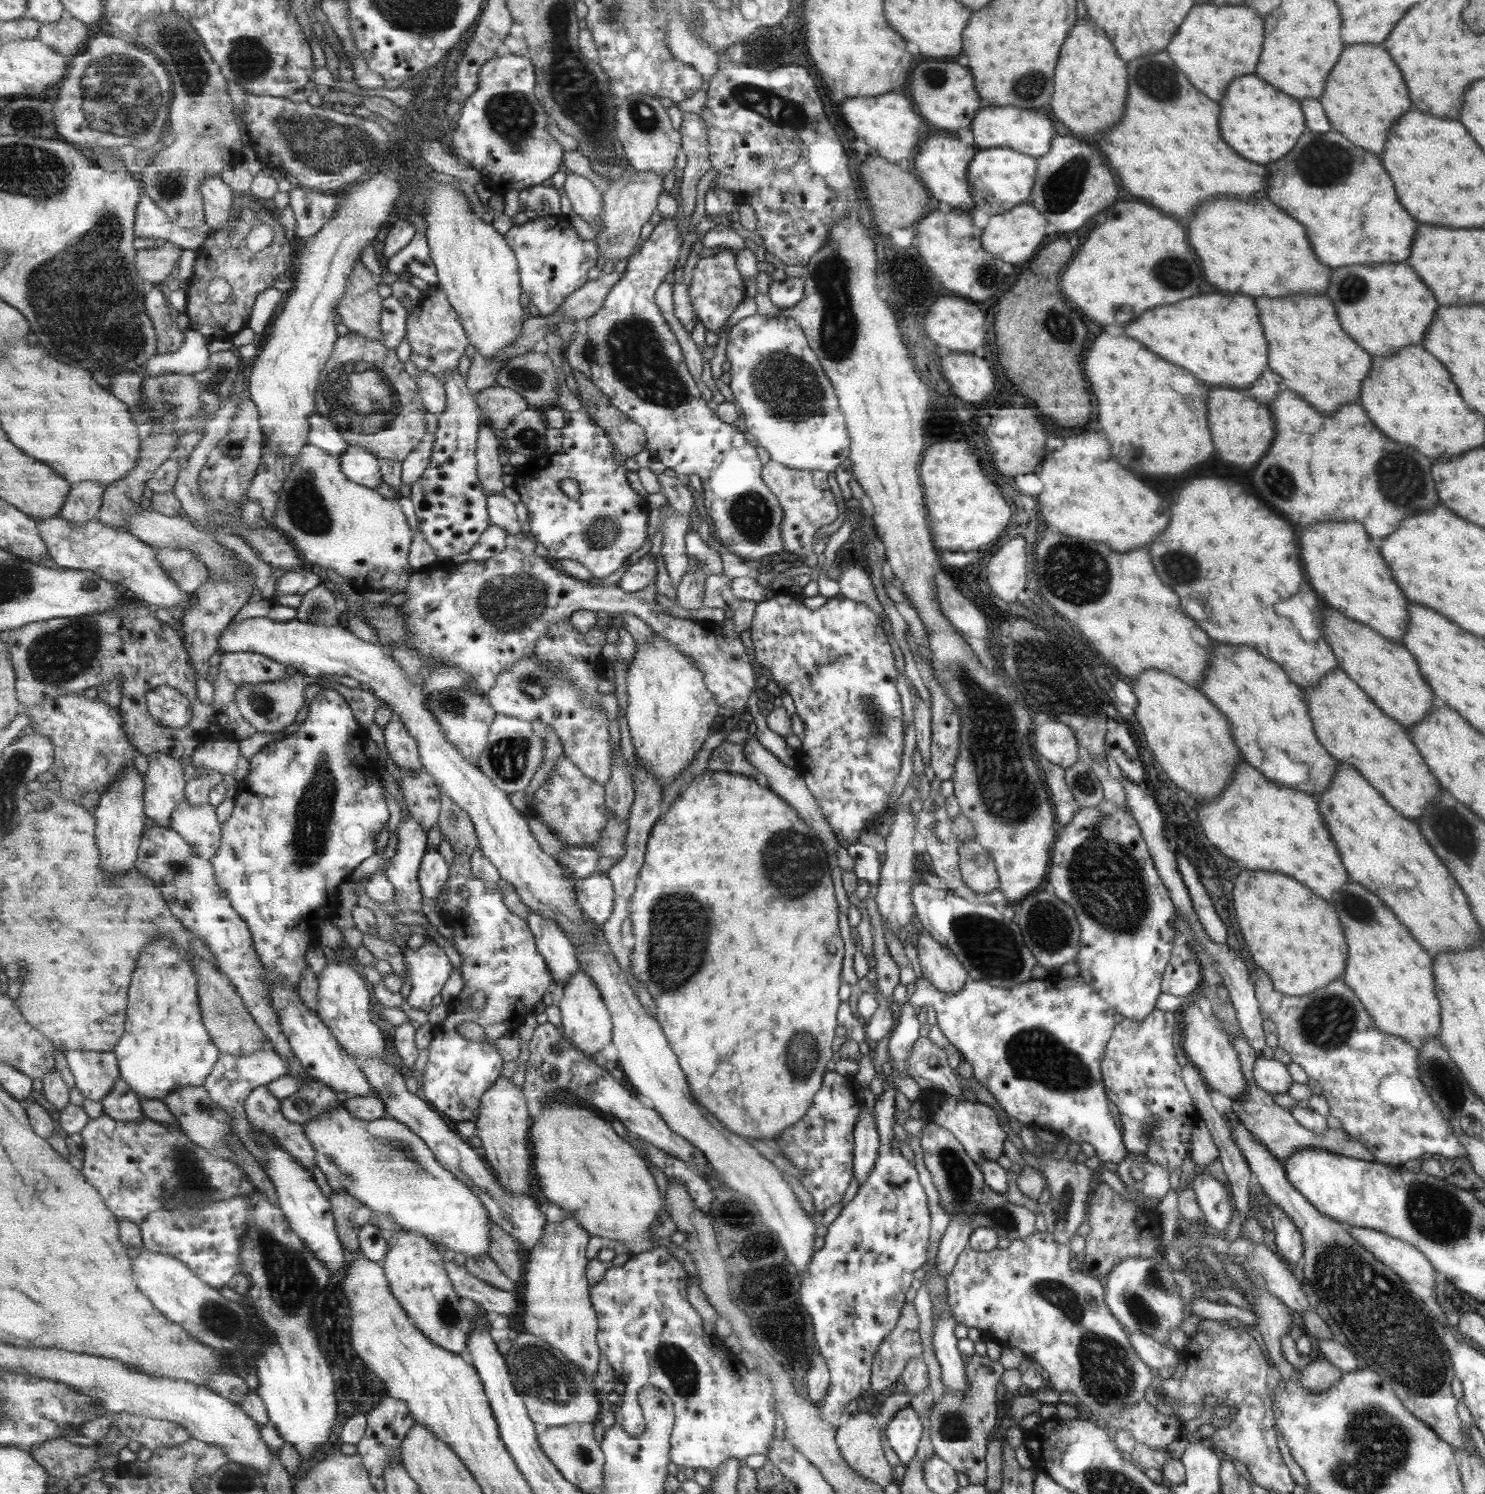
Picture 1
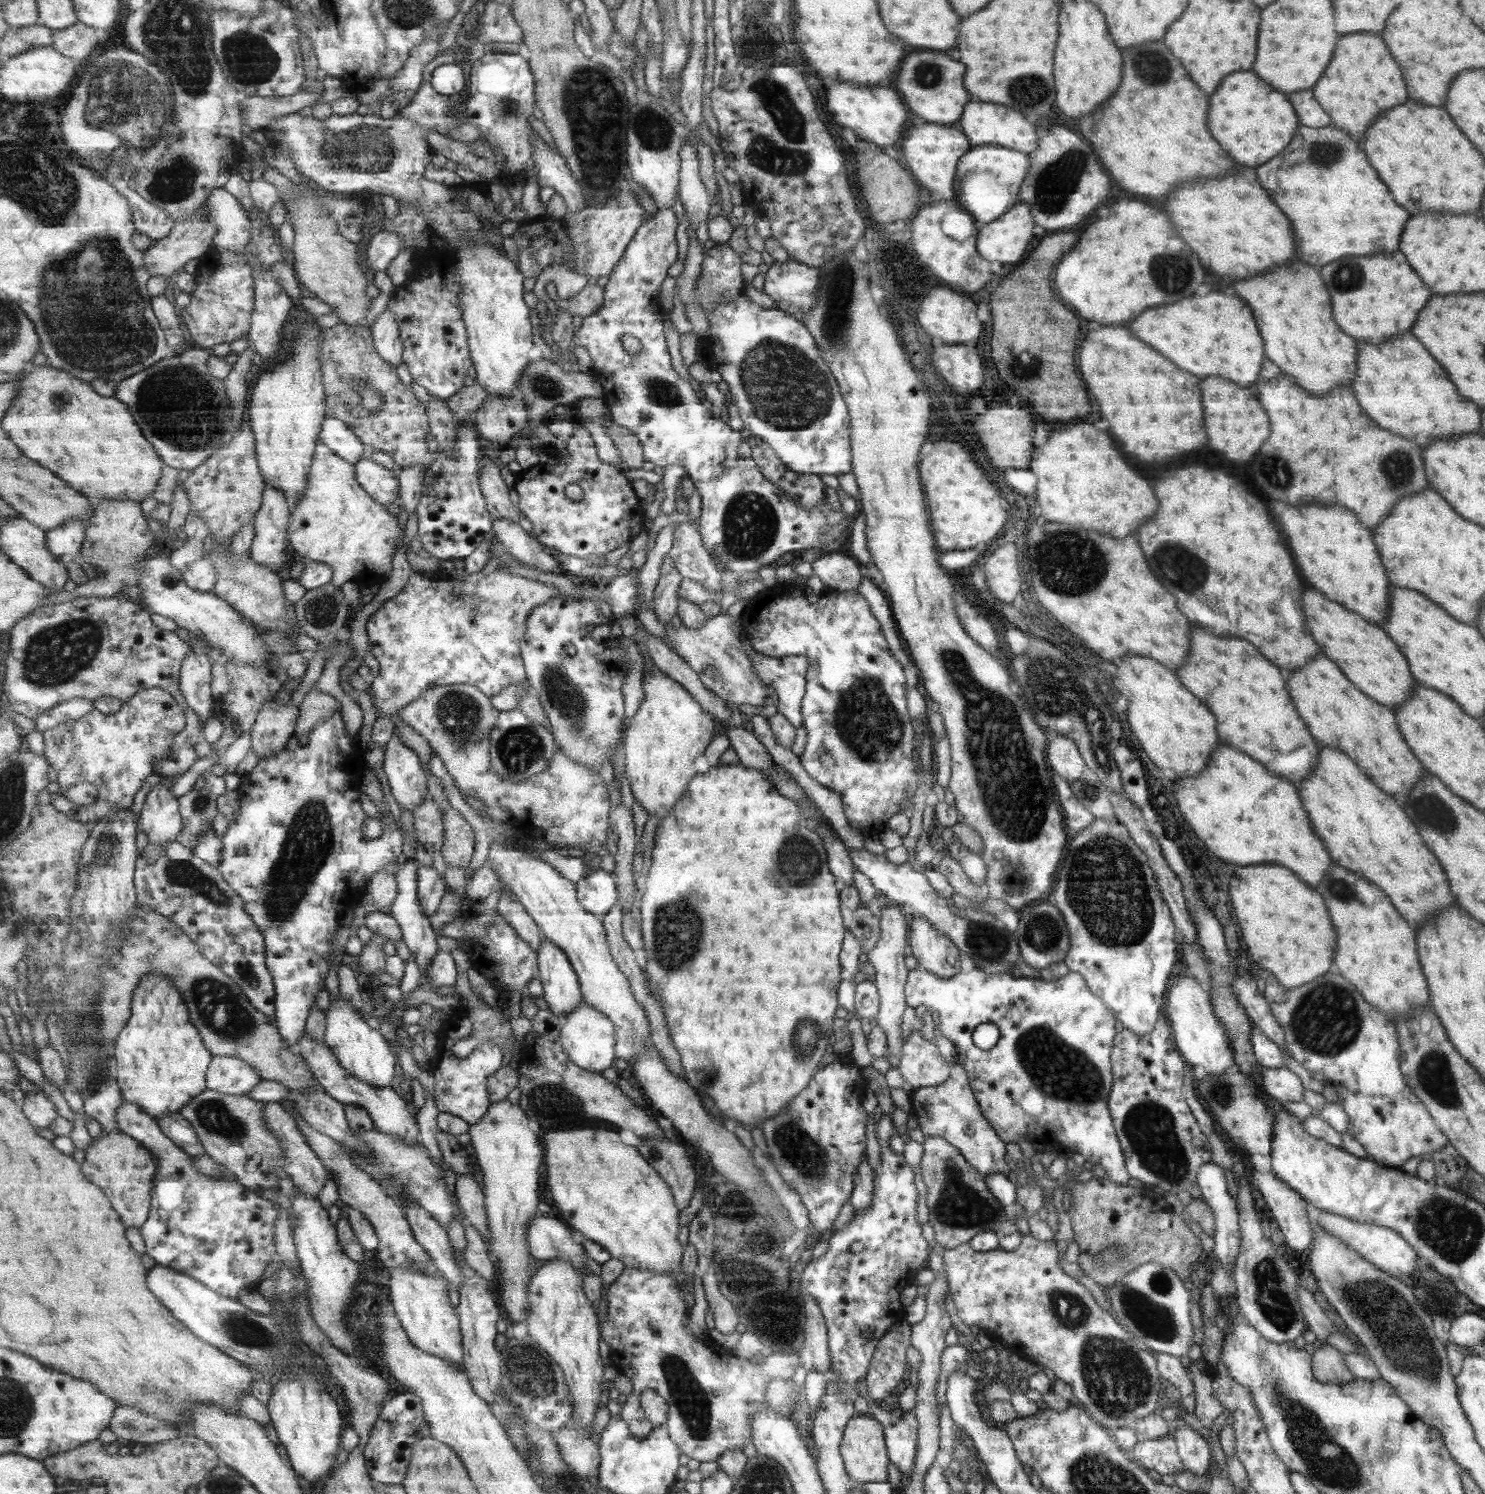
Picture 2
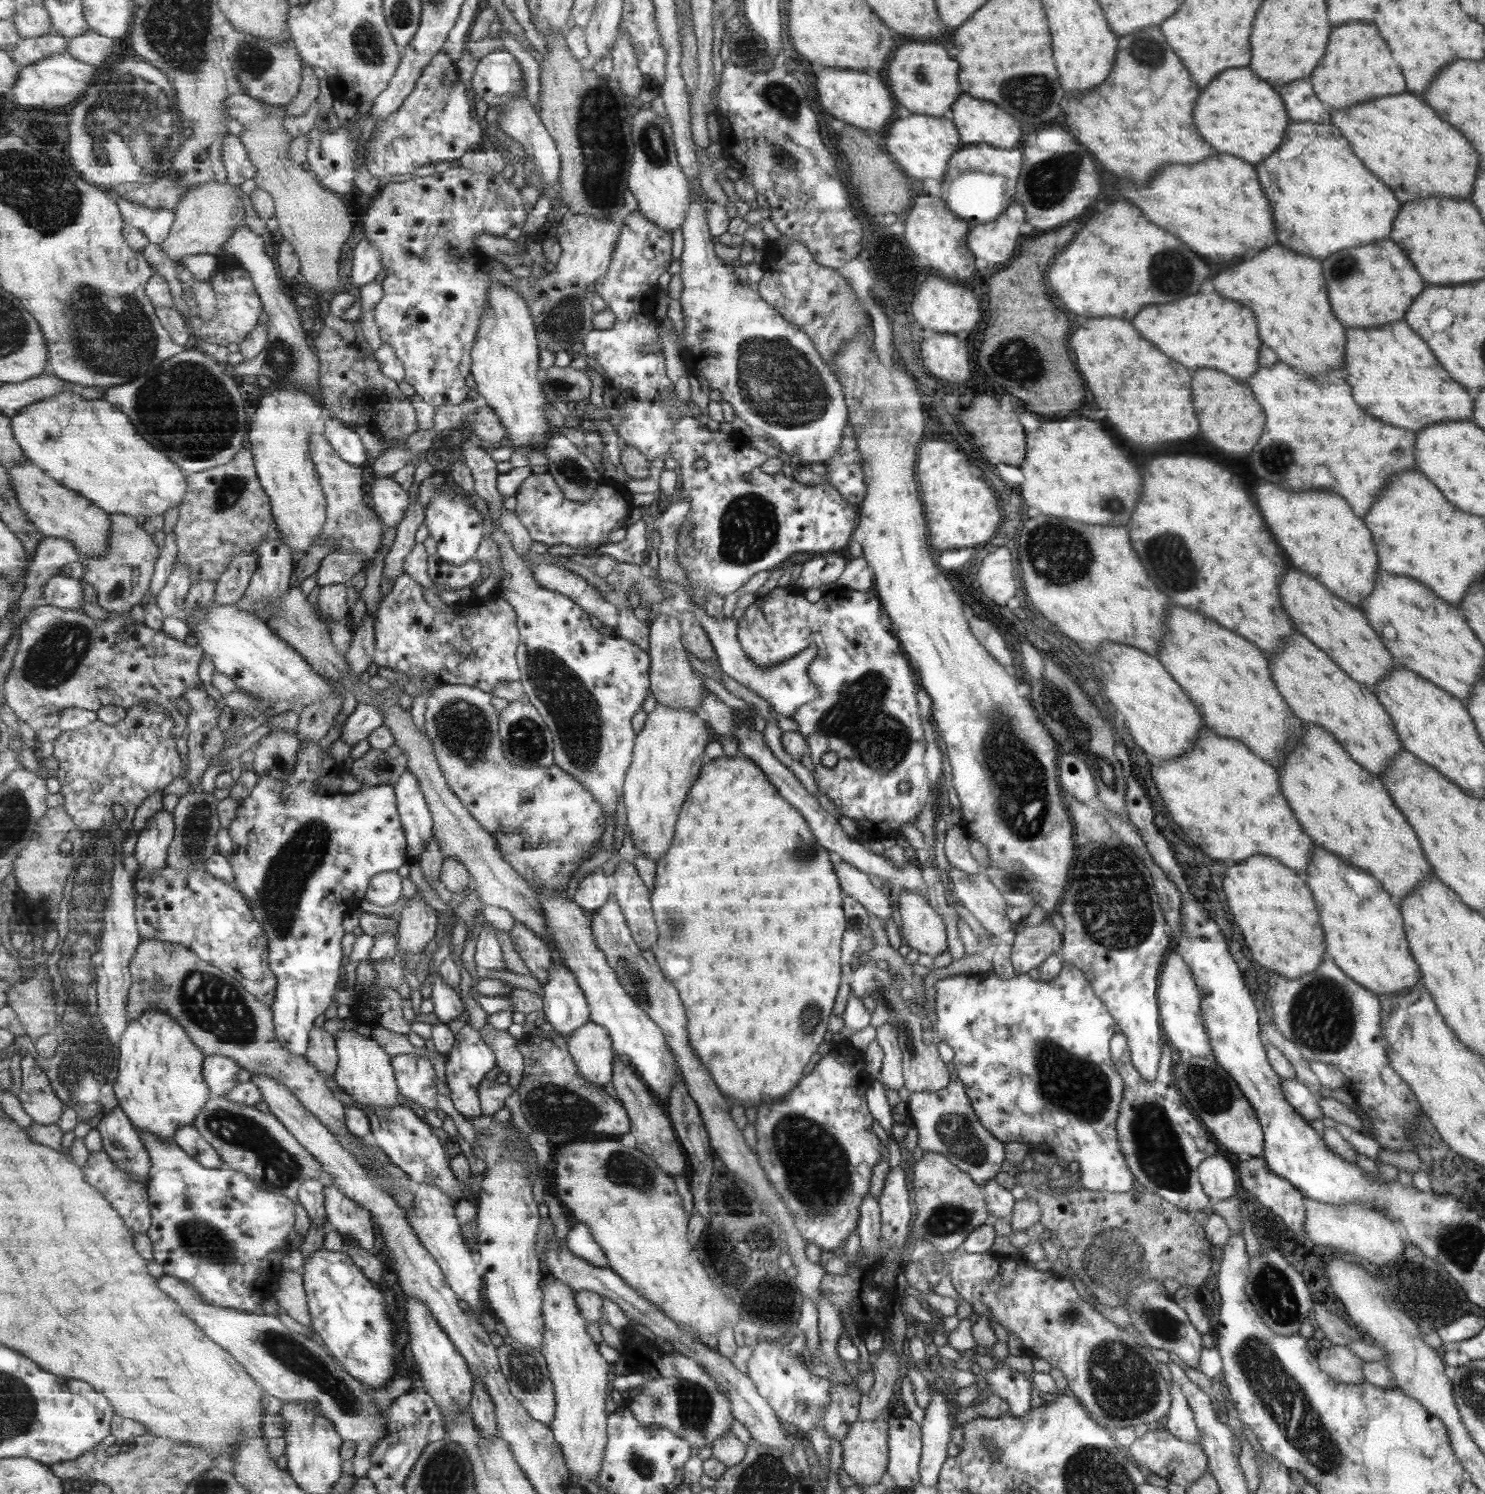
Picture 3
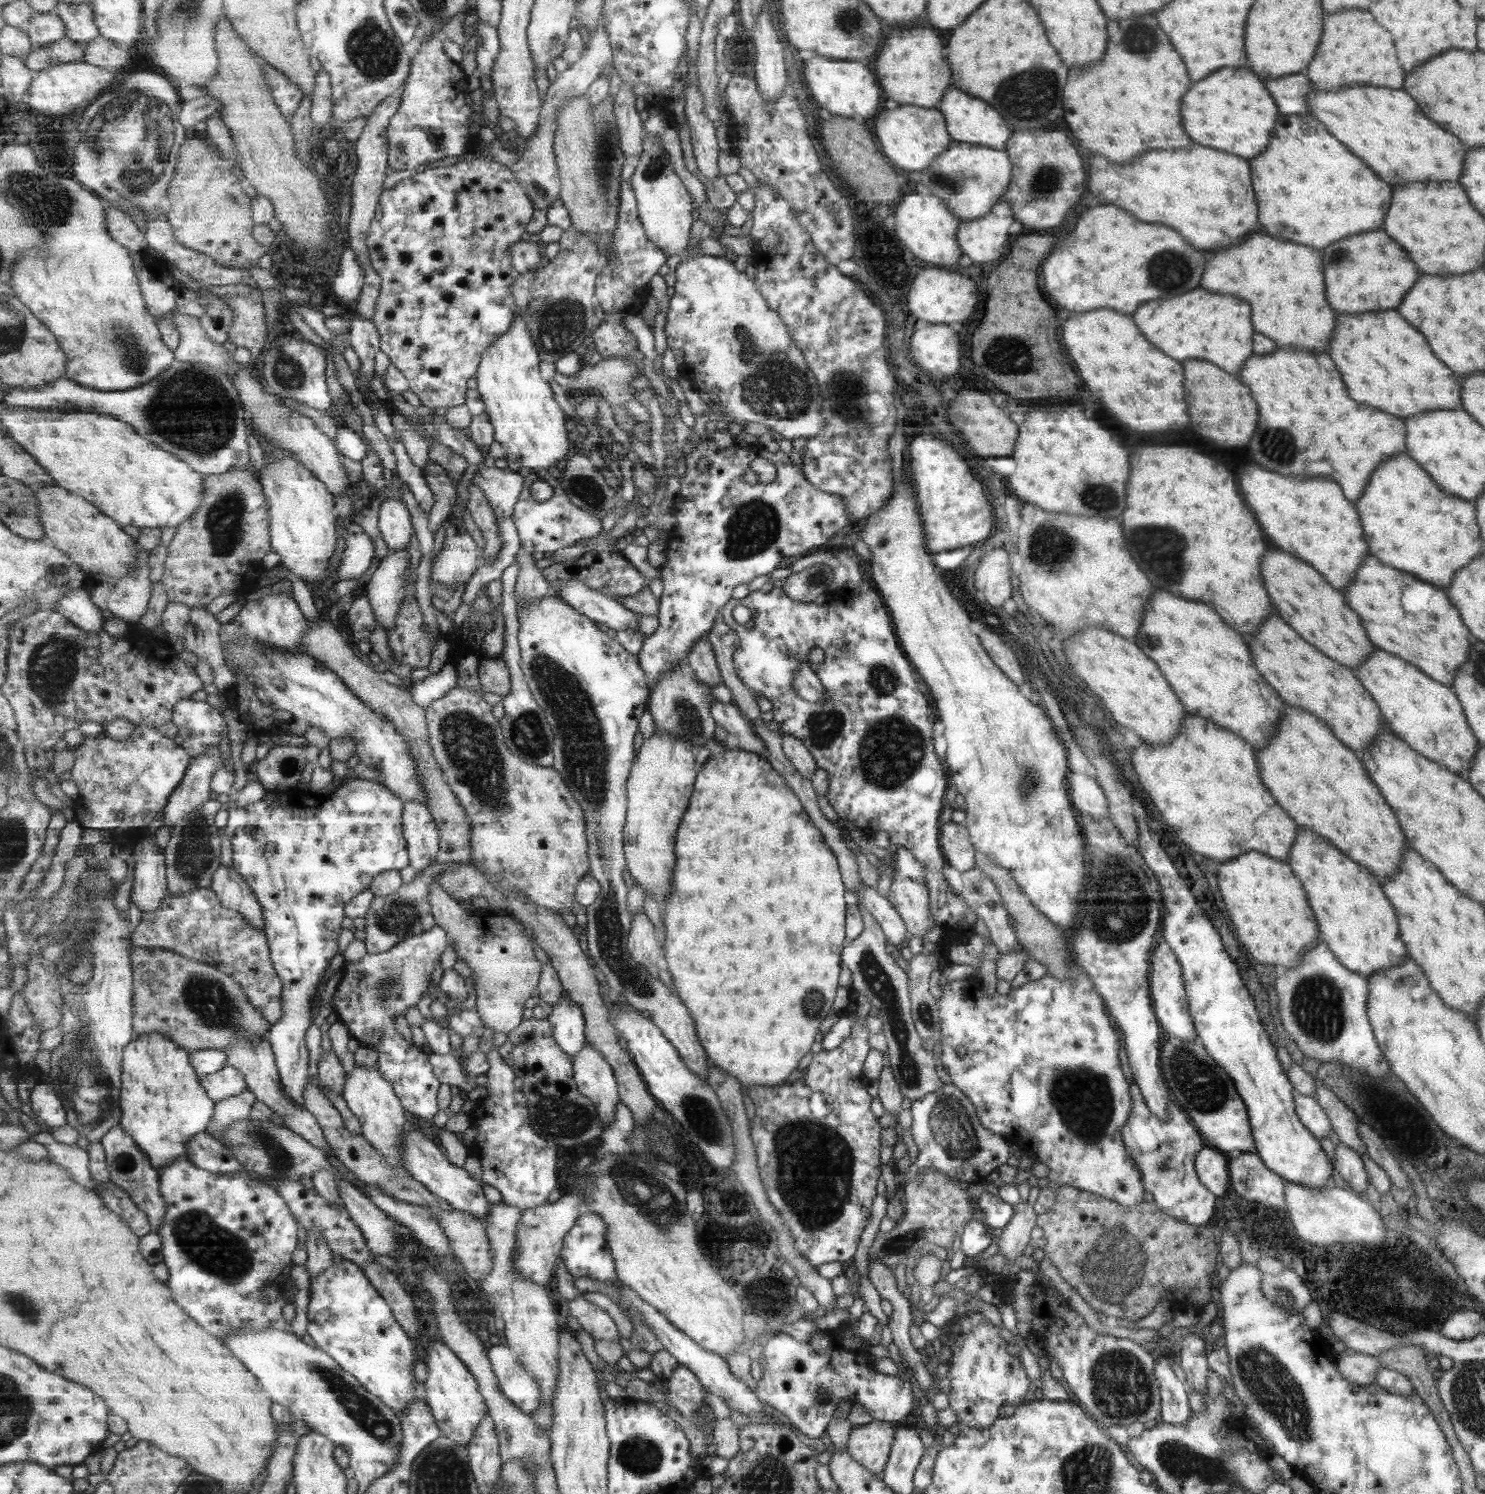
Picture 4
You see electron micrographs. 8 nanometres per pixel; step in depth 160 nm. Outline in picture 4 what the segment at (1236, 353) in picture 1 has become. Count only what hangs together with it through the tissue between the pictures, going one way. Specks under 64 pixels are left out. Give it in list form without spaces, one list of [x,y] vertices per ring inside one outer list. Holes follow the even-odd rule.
[[[1195,288],[1193,292],[1169,300],[1149,300],[1149,304],[1141,304],[1141,308],[1133,312],[1133,320],[1137,320],[1137,328],[1141,328],[1165,356],[1173,356],[1173,360],[1199,358],[1235,374],[1251,354],[1253,330],[1249,322],[1249,304],[1235,296],[1211,294]]]

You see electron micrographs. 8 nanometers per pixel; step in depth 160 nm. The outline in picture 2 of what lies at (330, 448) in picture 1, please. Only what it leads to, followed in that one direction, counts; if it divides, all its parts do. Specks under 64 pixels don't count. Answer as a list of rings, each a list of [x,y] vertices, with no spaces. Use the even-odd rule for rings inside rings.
[[[326,418],[320,442],[327,444],[337,456],[354,465],[368,454],[368,449],[359,436],[355,436],[355,432],[339,418]]]

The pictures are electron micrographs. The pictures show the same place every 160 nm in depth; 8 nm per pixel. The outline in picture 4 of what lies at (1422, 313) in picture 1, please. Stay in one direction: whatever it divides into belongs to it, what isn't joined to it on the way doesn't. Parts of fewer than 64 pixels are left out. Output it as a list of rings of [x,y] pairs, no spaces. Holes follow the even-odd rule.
[[[1383,230],[1377,232],[1363,232],[1361,236],[1349,236],[1345,240],[1337,240],[1337,244],[1329,244],[1329,248],[1323,248],[1325,252],[1325,288],[1329,288],[1329,304],[1337,308],[1337,312],[1363,312],[1363,310],[1387,310],[1399,306],[1403,294],[1409,290],[1409,286],[1417,278],[1415,266],[1407,262],[1409,266],[1387,266],[1391,262],[1405,262],[1407,256],[1401,250],[1401,246],[1395,244]]]

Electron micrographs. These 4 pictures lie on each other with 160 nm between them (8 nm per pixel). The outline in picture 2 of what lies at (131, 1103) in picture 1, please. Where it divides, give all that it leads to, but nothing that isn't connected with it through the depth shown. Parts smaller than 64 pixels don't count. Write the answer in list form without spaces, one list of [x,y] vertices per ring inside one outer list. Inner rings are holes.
[[[124,1100],[124,1105],[118,1110],[117,1120],[122,1128],[122,1132],[132,1136],[135,1140],[139,1140],[140,1144],[143,1144],[145,1148],[149,1149],[149,1152],[153,1153],[153,1156],[156,1156],[157,1169],[160,1170],[155,1179],[155,1188],[152,1190],[152,1211],[150,1212],[150,1217],[140,1228],[146,1240],[148,1256],[155,1260],[156,1265],[165,1265],[169,1268],[176,1269],[177,1272],[185,1273],[187,1276],[200,1280],[205,1286],[219,1292],[221,1296],[232,1297],[233,1300],[238,1300],[237,1298],[239,1298],[241,1290],[258,1290],[258,1285],[256,1284],[263,1278],[263,1274],[265,1274],[265,1270],[269,1268],[269,1264],[279,1260],[276,1245],[276,1229],[277,1221],[280,1217],[280,1210],[277,1208],[277,1204],[261,1196],[260,1192],[247,1188],[235,1178],[216,1179],[213,1178],[213,1176],[205,1176],[205,1174],[197,1172],[194,1165],[194,1158],[188,1152],[185,1152],[180,1145],[176,1145],[173,1140],[162,1131],[161,1125],[157,1119],[153,1118],[148,1112],[142,1110],[136,1104],[131,1104]]]

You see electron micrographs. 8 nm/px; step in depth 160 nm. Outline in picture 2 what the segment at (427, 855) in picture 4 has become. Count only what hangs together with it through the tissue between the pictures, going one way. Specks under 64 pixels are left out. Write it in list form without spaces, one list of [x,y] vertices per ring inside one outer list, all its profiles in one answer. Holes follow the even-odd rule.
[[[398,732],[386,746],[383,770],[388,778],[392,795],[396,798],[400,810],[404,809],[415,813],[420,804],[434,798],[429,790],[428,776],[423,772],[423,767],[421,767],[422,760],[413,748],[402,742]]]

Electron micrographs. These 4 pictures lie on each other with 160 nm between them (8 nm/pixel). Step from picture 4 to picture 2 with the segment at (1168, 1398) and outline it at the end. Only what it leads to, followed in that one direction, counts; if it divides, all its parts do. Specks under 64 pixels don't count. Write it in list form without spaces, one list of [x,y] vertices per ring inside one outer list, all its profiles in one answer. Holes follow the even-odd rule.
[[[1187,1424],[1177,1426],[1171,1432],[1176,1445],[1176,1452],[1184,1463],[1184,1470],[1197,1476],[1209,1475],[1210,1449],[1205,1440]]]

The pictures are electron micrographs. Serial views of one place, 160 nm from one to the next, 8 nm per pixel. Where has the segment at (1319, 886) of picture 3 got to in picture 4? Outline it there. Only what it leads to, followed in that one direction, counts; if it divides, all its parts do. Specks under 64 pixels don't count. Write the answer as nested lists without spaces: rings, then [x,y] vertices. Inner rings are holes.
[[[1297,826],[1297,840],[1293,840],[1288,854],[1287,864],[1293,864],[1293,872],[1301,876],[1301,884],[1309,892],[1309,904],[1317,912],[1317,924],[1321,924],[1321,936],[1325,936],[1321,941],[1333,948],[1333,956],[1342,965],[1367,978],[1383,968],[1400,966],[1408,958],[1397,930],[1396,911],[1381,891],[1377,877],[1365,865],[1357,864],[1301,826]]]

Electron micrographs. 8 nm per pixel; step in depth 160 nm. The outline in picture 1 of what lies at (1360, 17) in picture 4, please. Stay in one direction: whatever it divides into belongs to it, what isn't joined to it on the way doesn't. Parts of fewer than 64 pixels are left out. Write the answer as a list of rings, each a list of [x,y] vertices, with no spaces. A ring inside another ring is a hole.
[[[1368,44],[1345,46],[1333,76],[1329,76],[1329,88],[1325,88],[1325,96],[1319,96],[1319,102],[1331,128],[1373,154],[1383,150],[1387,128],[1411,108],[1403,78],[1387,52],[1381,46]]]

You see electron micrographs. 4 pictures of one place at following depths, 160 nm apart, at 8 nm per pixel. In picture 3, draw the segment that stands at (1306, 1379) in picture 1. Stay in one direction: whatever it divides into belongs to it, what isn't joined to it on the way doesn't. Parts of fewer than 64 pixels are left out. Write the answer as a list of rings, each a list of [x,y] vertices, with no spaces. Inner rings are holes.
[[[1341,1345],[1321,1347],[1316,1352],[1316,1359],[1319,1368],[1328,1373],[1332,1380],[1349,1385],[1364,1382],[1363,1364],[1365,1362],[1352,1349]]]

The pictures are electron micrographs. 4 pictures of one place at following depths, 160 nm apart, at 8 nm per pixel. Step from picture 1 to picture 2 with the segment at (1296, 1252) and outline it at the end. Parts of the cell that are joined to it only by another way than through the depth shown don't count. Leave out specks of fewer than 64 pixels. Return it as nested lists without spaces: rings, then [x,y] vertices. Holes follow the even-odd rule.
[[[1251,1168],[1251,1183],[1263,1197],[1265,1208],[1273,1216],[1273,1222],[1283,1234],[1284,1242],[1293,1250],[1309,1246],[1313,1232],[1307,1203],[1291,1187],[1278,1180],[1270,1172]]]

